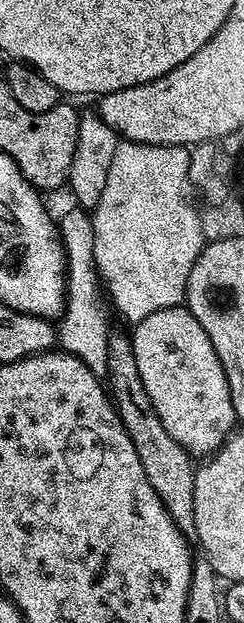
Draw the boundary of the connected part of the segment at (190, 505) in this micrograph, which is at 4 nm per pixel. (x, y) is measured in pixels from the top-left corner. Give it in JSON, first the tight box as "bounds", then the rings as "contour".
{"bounds":[107,337,195,536],"contour":[[[110,337],[107,374],[110,377],[109,382],[107,380],[107,390],[111,401],[117,408],[127,436],[131,436],[131,444],[135,444],[135,452],[139,452],[139,464],[143,464],[143,472],[147,472],[151,488],[155,488],[159,500],[163,500],[167,512],[181,533],[186,536],[195,535],[195,462],[169,435],[167,428],[163,428],[163,420],[159,420],[151,404],[151,396],[147,396],[147,388],[143,388],[143,376],[139,376],[139,368],[135,364],[132,337]]]}

